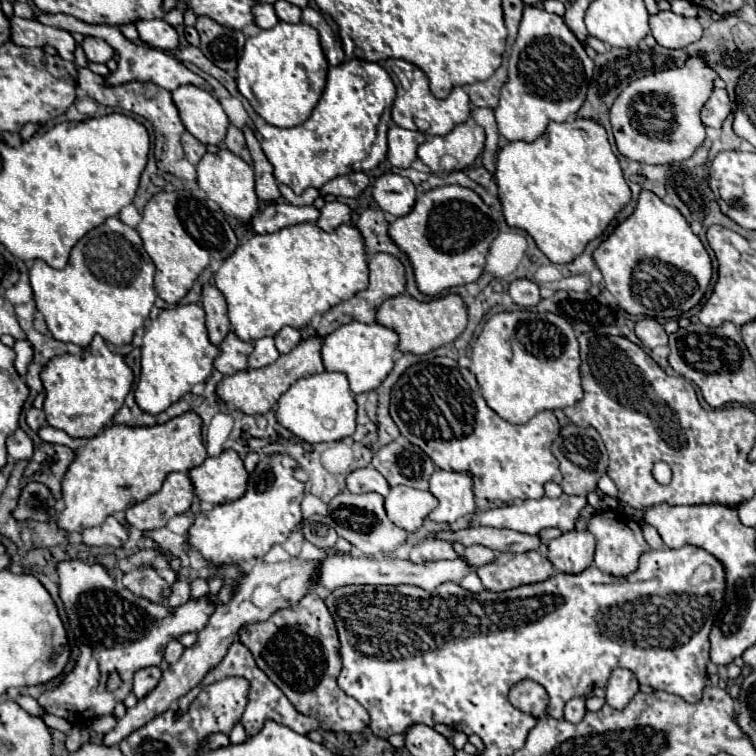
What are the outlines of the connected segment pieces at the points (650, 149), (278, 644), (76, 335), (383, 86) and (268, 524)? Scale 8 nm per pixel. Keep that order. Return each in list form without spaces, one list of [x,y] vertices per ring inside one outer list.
[[[699,51],[687,57],[687,61],[681,67],[649,73],[643,79],[631,81],[631,85],[627,85],[623,93],[619,93],[619,97],[611,107],[611,127],[619,153],[631,161],[649,165],[663,165],[689,159],[695,153],[695,149],[705,141],[705,125],[701,121],[701,109],[707,103],[707,97],[711,97],[715,79],[717,79],[715,69],[711,69],[707,61],[703,61],[703,53]]]
[[[311,591],[303,595],[295,605],[287,609],[275,611],[267,621],[263,623],[251,623],[239,631],[241,643],[253,653],[257,665],[261,671],[267,673],[267,677],[285,693],[285,697],[293,703],[293,707],[309,717],[315,717],[319,725],[325,731],[345,731],[345,733],[361,733],[369,725],[369,713],[349,695],[345,695],[337,687],[337,675],[341,671],[341,657],[339,657],[339,639],[337,629],[333,623],[331,613],[327,611],[323,599]]]
[[[109,217],[103,225],[89,231],[71,251],[71,257],[65,269],[53,269],[39,259],[29,269],[29,281],[35,293],[35,303],[37,303],[37,309],[43,313],[51,335],[59,341],[75,343],[79,347],[87,347],[93,335],[101,335],[107,343],[113,343],[113,345],[131,343],[133,333],[139,327],[143,327],[157,299],[153,275],[155,275],[155,265],[151,257],[145,253],[139,233],[133,227],[125,225],[119,217]]]
[[[349,59],[343,65],[329,67],[325,91],[313,109],[311,117],[291,129],[279,129],[273,125],[255,127],[255,137],[261,143],[267,159],[275,169],[275,179],[279,183],[289,185],[297,195],[301,195],[307,187],[321,187],[327,181],[353,173],[353,171],[371,171],[387,157],[387,129],[391,123],[391,107],[395,101],[395,85],[389,73],[379,65],[365,59]]]
[[[283,453],[265,455],[249,473],[247,491],[243,497],[231,503],[215,505],[211,511],[201,511],[195,517],[187,537],[189,545],[215,565],[263,557],[275,543],[285,543],[291,531],[303,533],[303,495],[305,485],[295,477],[295,469],[283,467]]]

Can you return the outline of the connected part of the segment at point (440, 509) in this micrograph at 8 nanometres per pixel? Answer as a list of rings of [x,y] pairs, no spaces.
[[[435,469],[429,479],[429,491],[437,497],[439,505],[429,513],[437,523],[455,523],[457,519],[475,511],[473,479],[467,473]]]

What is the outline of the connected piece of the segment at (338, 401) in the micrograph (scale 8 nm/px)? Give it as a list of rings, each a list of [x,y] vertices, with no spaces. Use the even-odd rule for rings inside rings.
[[[317,373],[311,377],[303,377],[295,381],[279,399],[277,419],[283,427],[295,433],[299,439],[307,443],[323,443],[323,441],[341,441],[355,433],[355,417],[357,403],[347,385],[345,373]]]

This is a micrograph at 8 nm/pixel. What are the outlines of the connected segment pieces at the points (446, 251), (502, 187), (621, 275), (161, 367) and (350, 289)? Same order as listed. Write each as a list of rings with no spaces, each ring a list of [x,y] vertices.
[[[445,185],[419,195],[413,211],[389,227],[391,239],[407,253],[425,295],[439,295],[449,287],[479,279],[495,231],[489,205],[473,189],[461,185]]]
[[[575,117],[573,121],[547,125],[545,133],[535,141],[511,141],[497,155],[495,181],[499,187],[499,199],[503,205],[505,221],[511,227],[527,231],[537,247],[553,263],[569,263],[583,253],[585,245],[599,237],[613,217],[629,203],[631,189],[623,177],[617,155],[611,149],[609,135],[599,125],[599,121],[587,121],[585,117]]]
[[[641,191],[635,211],[625,221],[621,221],[607,235],[607,239],[603,239],[603,243],[593,253],[593,259],[603,273],[607,291],[619,301],[619,307],[623,307],[629,315],[645,315],[653,319],[677,319],[695,307],[703,299],[713,273],[711,257],[705,251],[701,239],[691,231],[685,217],[651,191]]]
[[[199,303],[177,305],[163,309],[143,331],[141,347],[141,375],[135,391],[135,401],[143,411],[161,413],[171,403],[179,401],[193,385],[205,381],[213,371],[213,361],[219,347],[209,341],[205,327],[205,311]]]
[[[299,223],[299,225],[293,225],[293,227],[281,229],[277,233],[271,233],[271,235],[253,235],[247,243],[239,245],[231,257],[227,257],[223,261],[223,265],[215,273],[215,285],[225,295],[225,301],[227,301],[227,307],[229,307],[229,321],[231,321],[231,327],[237,333],[239,339],[255,341],[255,339],[261,339],[261,337],[273,337],[285,325],[299,329],[299,327],[305,327],[315,313],[325,313],[329,307],[341,303],[341,301],[347,301],[355,293],[367,289],[367,285],[369,285],[369,269],[367,269],[367,255],[363,253],[363,237],[359,237],[359,229],[355,225],[347,225],[347,223],[339,225],[333,233],[325,233],[315,223]]]

